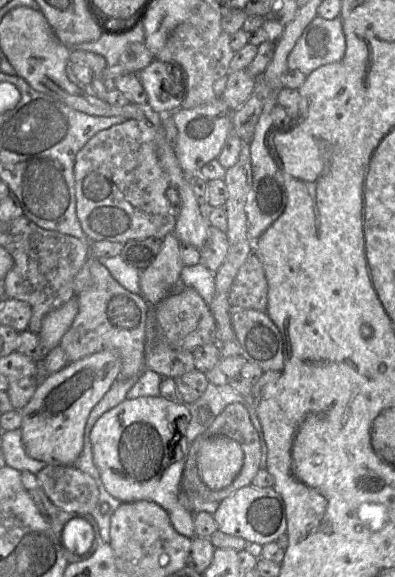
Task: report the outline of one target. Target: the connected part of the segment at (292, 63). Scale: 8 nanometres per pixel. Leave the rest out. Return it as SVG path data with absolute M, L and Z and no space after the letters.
M316 16L304 29L287 59L288 70L301 71L306 77L315 69L340 61L346 51L346 38L340 17L328 20Z

